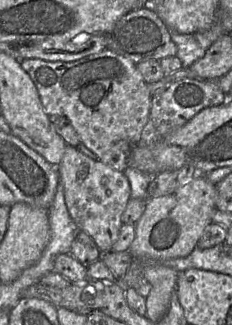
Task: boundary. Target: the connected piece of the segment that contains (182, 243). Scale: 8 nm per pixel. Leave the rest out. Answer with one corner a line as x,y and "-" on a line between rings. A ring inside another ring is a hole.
206,174
193,178
172,194
147,198
145,211
135,224
136,235
128,251
133,260
158,264
188,256
197,247
206,227
212,223
216,199
216,185
208,180

